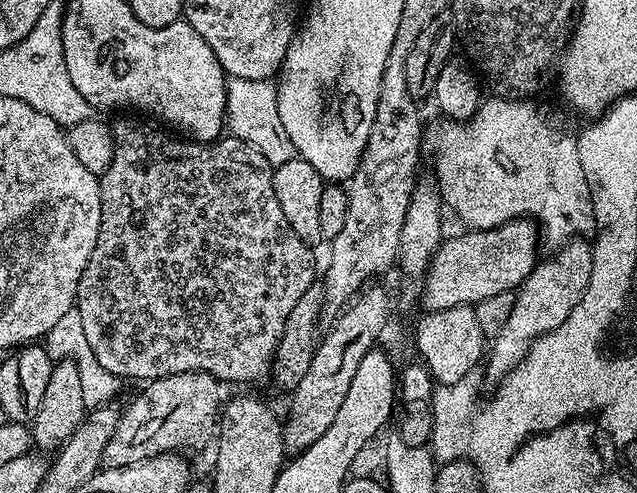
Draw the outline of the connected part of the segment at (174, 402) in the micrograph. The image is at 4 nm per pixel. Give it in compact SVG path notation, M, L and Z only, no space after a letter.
M180 373L167 375L148 382L145 389L129 406L124 406L119 423L115 427L115 435L107 439L107 447L103 447L102 466L107 469L118 469L128 465L140 465L150 457L157 457L161 453L189 449L201 449L205 444L212 442L215 430L219 425L219 414L223 409L223 396L221 397L222 382L209 373Z

